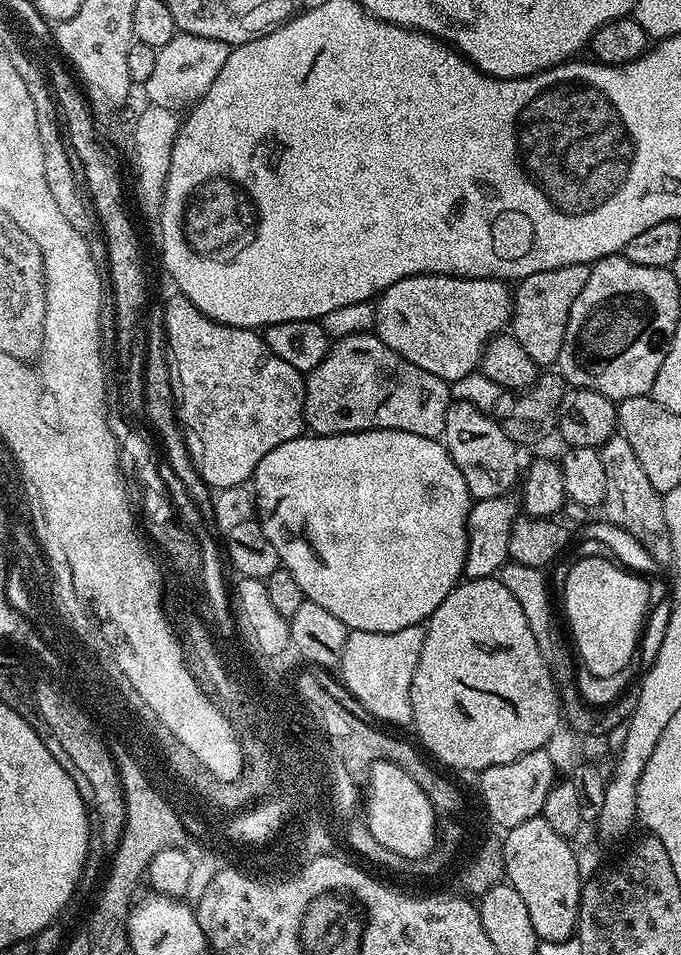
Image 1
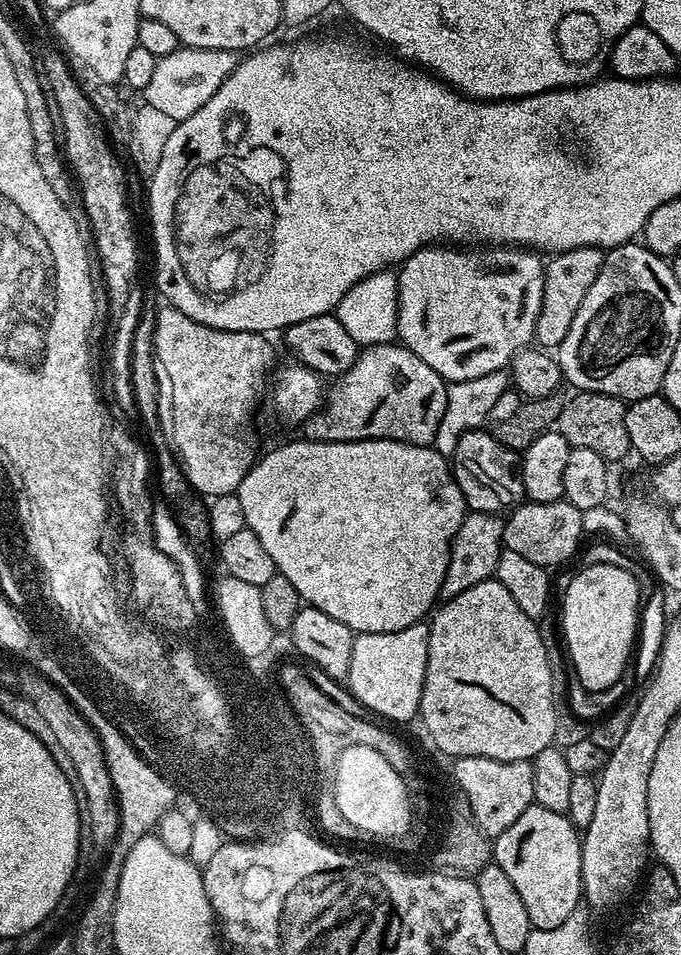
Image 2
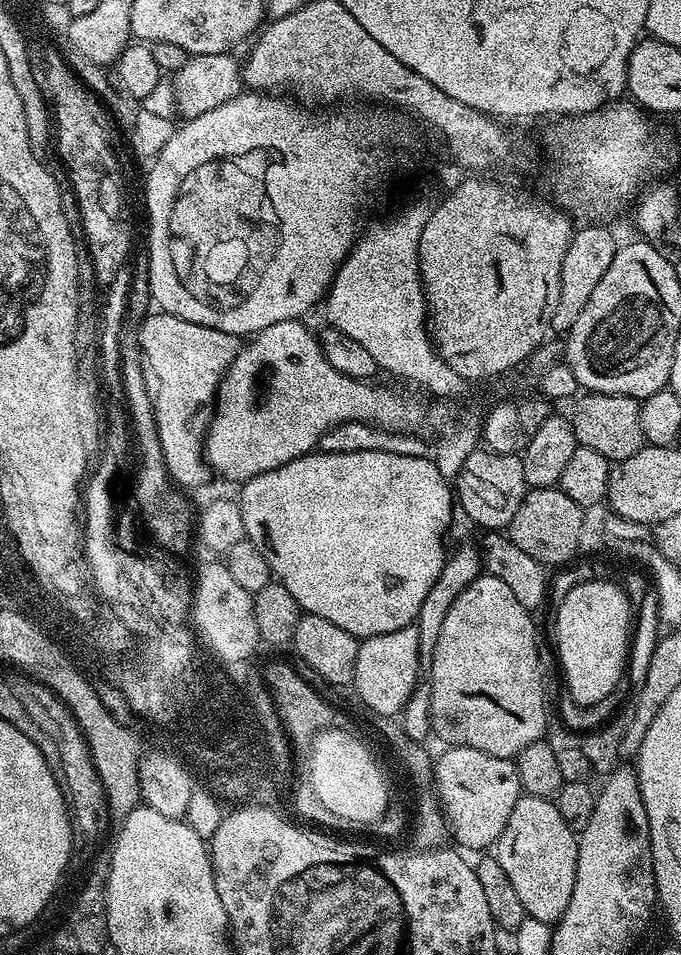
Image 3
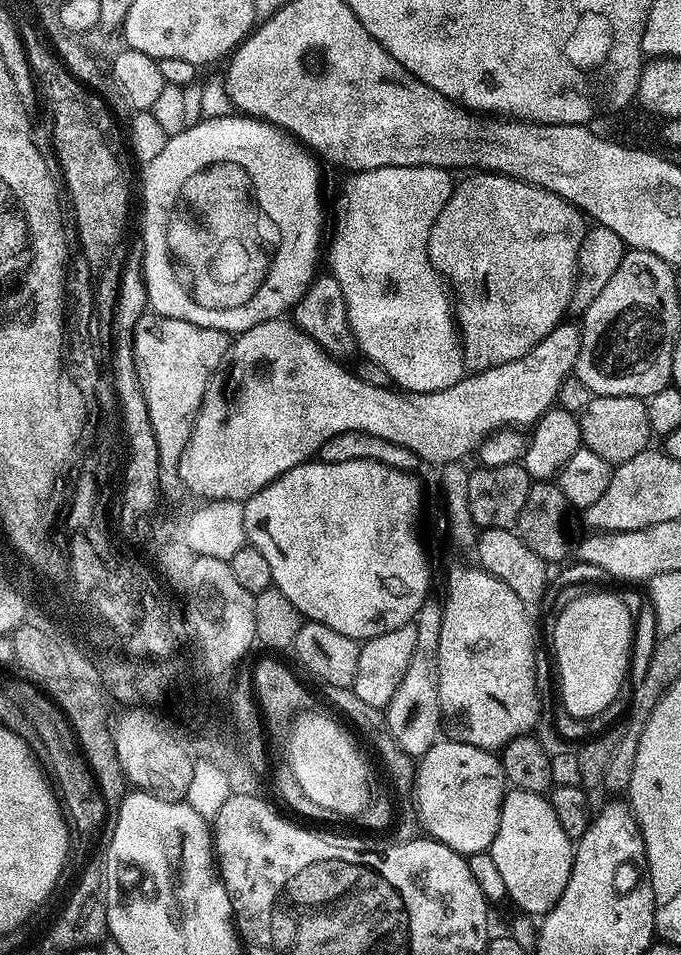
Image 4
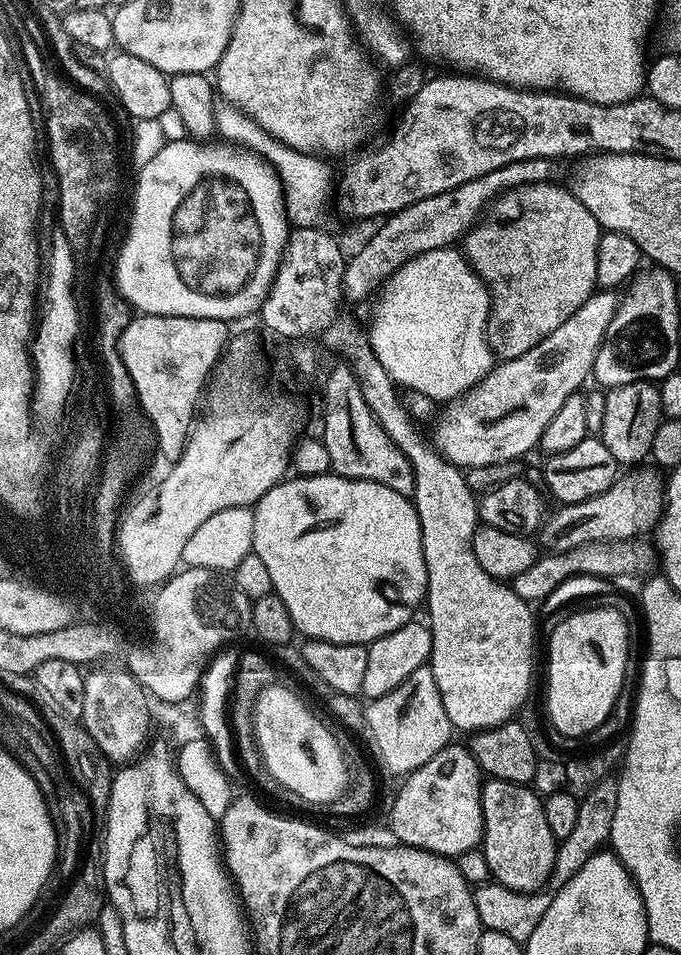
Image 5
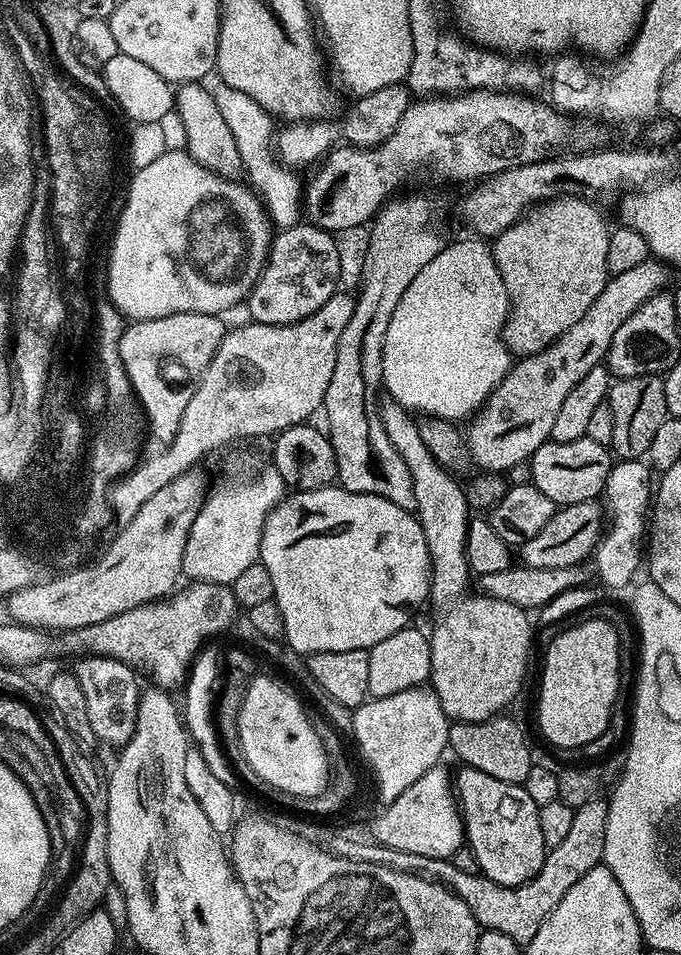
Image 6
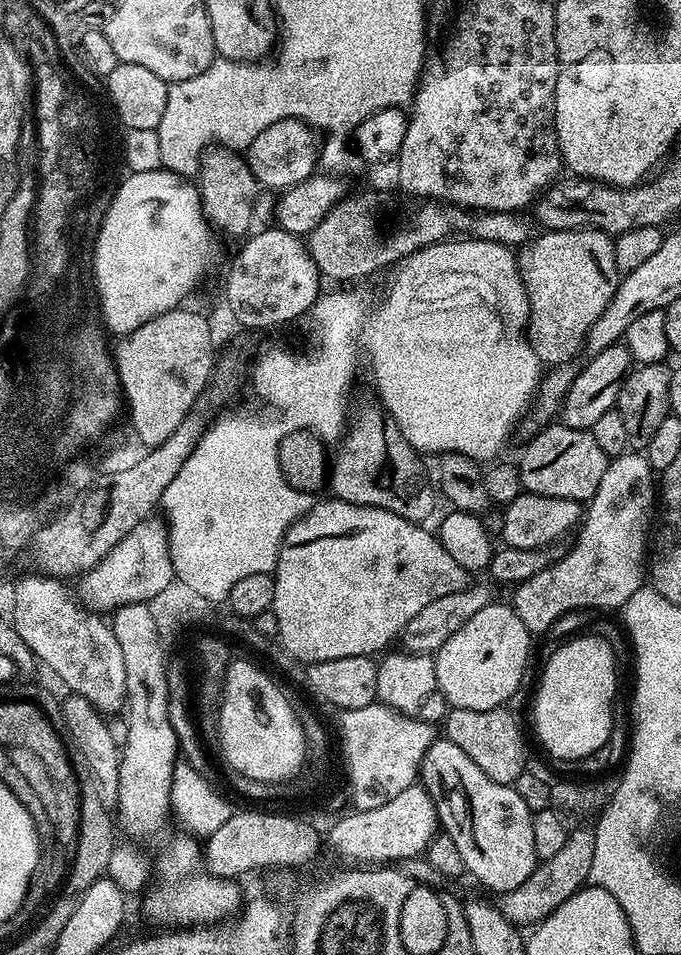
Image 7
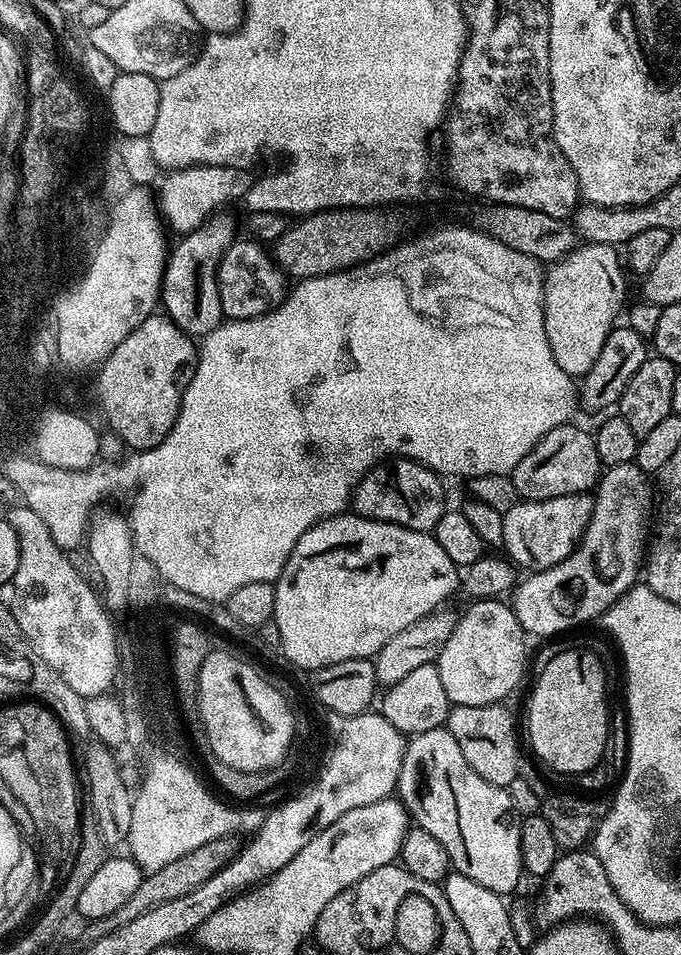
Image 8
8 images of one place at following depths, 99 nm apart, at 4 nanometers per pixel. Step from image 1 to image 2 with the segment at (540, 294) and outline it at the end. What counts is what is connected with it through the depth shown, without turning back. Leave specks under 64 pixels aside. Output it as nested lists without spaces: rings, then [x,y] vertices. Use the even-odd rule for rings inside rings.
[[[582,246],[574,250],[557,252],[545,263],[542,310],[538,314],[534,337],[535,343],[541,349],[559,349],[562,338],[566,338],[570,331],[570,322],[574,322],[574,314],[578,314],[578,306],[582,306],[582,298],[586,298],[586,290],[590,290],[594,278],[598,278],[598,270],[602,270],[604,254],[603,248]]]

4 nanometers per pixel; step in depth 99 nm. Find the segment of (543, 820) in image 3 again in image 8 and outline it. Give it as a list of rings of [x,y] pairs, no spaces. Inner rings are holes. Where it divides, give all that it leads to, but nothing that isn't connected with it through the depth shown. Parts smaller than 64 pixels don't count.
[[[447,727],[426,730],[426,734],[407,741],[396,792],[415,827],[442,842],[455,871],[501,894],[509,894],[519,886],[520,876],[525,875],[520,826],[508,789],[494,786],[470,770]]]

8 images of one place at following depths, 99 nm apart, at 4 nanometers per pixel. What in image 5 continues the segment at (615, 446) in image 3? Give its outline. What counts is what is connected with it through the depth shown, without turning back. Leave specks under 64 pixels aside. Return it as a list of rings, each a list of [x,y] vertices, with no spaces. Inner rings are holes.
[[[639,380],[607,389],[604,397],[606,410],[602,413],[598,439],[606,446],[606,450],[610,450],[610,454],[614,454],[617,465],[636,466],[647,461],[652,451],[654,430],[658,430],[662,419],[659,387],[651,380]]]

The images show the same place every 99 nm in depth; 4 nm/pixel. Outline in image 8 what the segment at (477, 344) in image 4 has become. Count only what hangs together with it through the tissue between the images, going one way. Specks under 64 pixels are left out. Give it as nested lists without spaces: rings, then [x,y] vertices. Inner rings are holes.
[[[581,243],[566,258],[557,260],[546,272],[544,321],[546,338],[554,353],[554,362],[573,378],[582,378],[598,362],[602,345],[617,327],[624,304],[625,267],[615,247]]]

